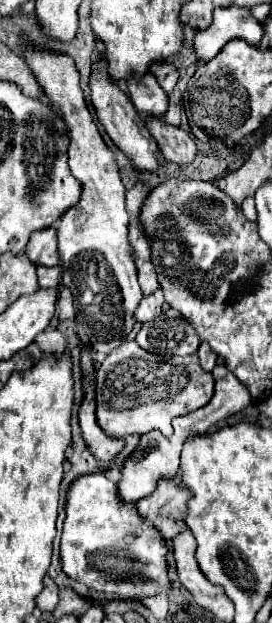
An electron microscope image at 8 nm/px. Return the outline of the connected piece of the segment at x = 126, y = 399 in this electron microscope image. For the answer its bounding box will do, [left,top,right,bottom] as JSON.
[95,342,213,438]

